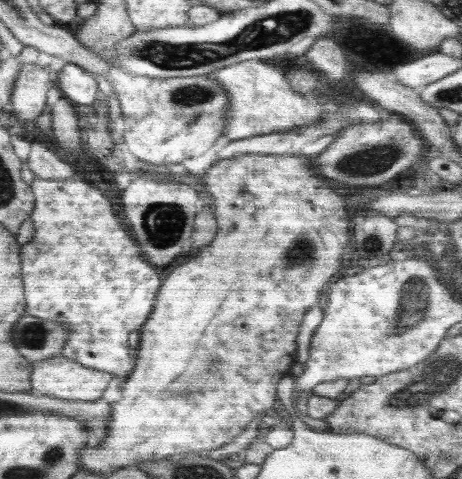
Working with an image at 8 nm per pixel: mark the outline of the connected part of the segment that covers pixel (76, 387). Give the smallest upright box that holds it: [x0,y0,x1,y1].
[31,354,113,401]

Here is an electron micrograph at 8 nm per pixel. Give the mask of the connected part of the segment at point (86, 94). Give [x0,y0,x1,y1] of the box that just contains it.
[54,63,100,105]

